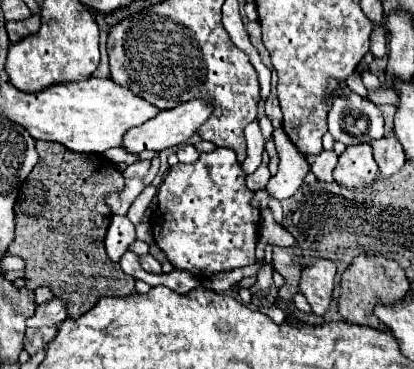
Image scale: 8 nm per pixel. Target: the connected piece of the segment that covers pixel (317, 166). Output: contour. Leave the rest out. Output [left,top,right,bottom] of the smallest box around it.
[305,151,337,183]

